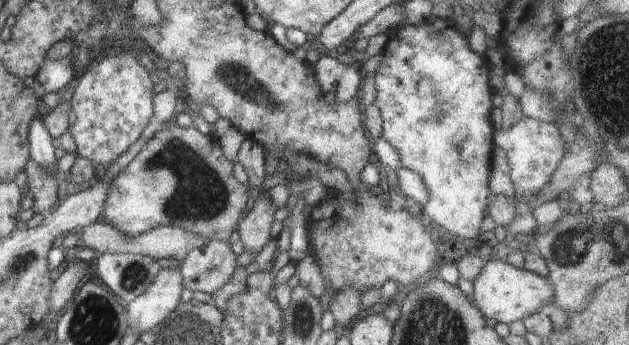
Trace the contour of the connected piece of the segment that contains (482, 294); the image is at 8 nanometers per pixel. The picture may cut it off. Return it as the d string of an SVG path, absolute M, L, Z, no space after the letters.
M494 255L491 260L486 261L480 274L473 280L473 290L477 309L485 318L492 318L507 325L540 311L542 306L553 299L553 288L550 288L547 278L512 266L500 255Z

